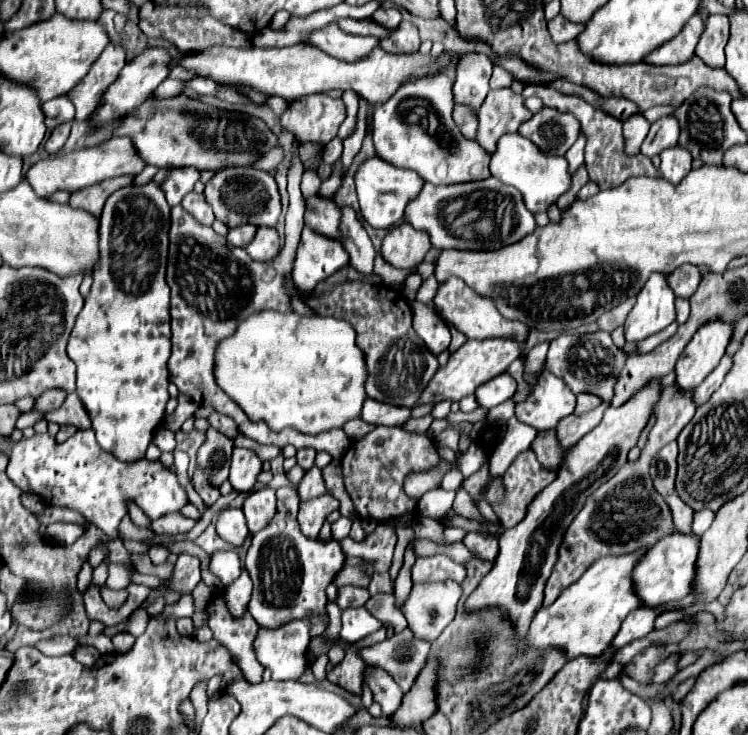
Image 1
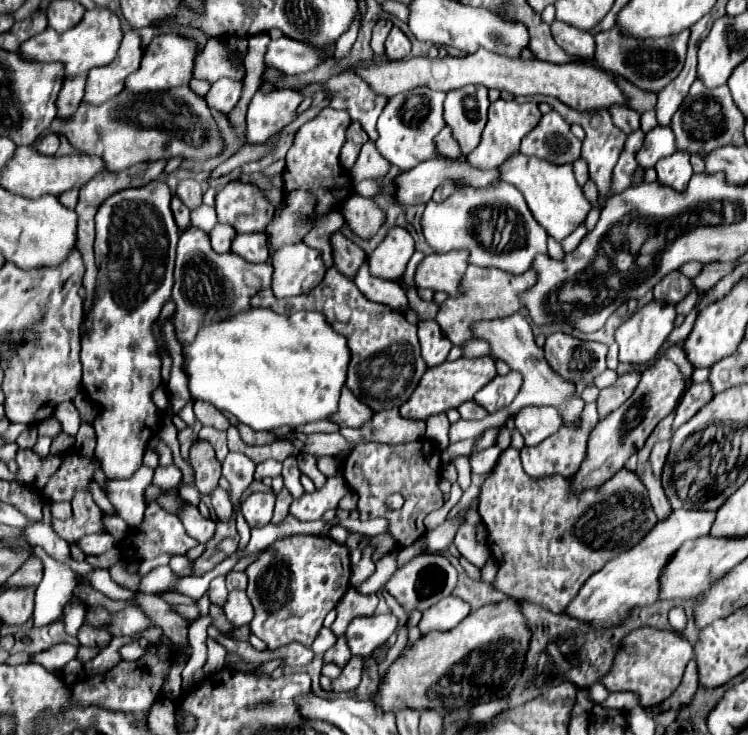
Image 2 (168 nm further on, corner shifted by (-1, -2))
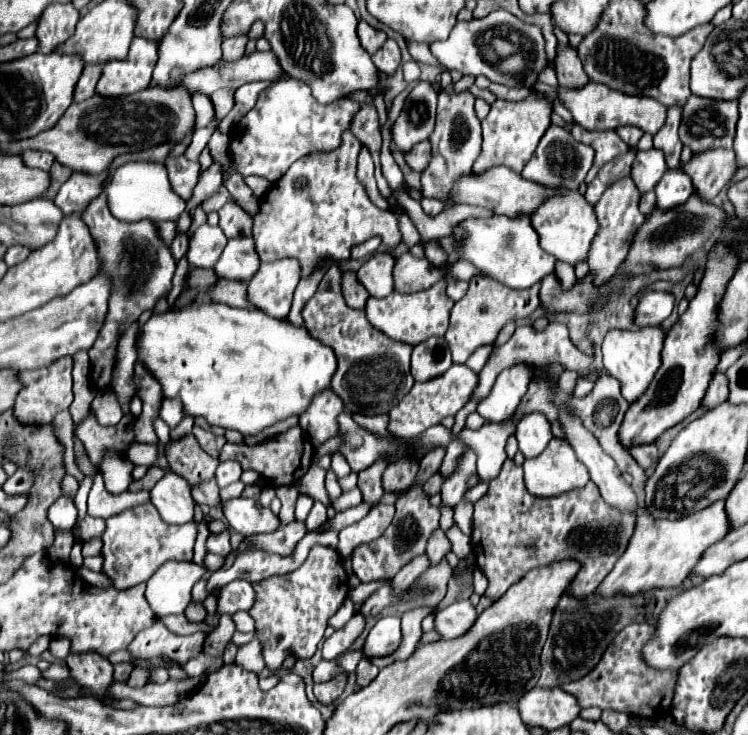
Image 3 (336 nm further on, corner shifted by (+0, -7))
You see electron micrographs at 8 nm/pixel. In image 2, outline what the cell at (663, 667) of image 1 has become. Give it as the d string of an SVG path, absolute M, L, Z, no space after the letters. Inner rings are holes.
M616 692L616 694L610 694L602 706L606 708L618 708L618 710L632 710L632 708L638 708L640 704L636 704L636 694L628 694L628 692Z

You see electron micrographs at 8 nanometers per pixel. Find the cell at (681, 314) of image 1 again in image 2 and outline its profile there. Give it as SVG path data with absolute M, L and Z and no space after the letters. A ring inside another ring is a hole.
M692 290L692 292L682 300L682 302L676 304L676 312L682 314L682 316L688 316L688 314L694 310L696 300L698 300L698 290Z

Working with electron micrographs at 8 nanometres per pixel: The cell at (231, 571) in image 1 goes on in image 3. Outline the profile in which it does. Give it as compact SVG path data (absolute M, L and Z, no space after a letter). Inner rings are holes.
M237 579L237 581L231 581L227 583L223 589L221 589L221 595L219 595L219 615L223 613L237 613L237 611L249 611L255 603L255 589L251 587L249 581L245 579Z

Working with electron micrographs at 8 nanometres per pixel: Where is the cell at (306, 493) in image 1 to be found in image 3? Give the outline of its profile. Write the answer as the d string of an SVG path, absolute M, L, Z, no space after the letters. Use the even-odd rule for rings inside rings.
M289 523L289 525L281 525L275 533L269 533L269 535L253 535L253 537L245 537L239 545L239 553L253 545L253 547L259 547L259 549L265 549L265 551L271 551L271 553L277 553L281 557L289 557L293 555L295 551L295 545L305 537L305 523Z

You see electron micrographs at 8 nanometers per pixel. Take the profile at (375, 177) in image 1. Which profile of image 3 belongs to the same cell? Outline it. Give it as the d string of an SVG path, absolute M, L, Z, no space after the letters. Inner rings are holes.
M493 167L481 175L475 175L475 173L463 175L453 187L453 199L457 203L479 205L479 207L485 207L497 215L507 215L507 217L515 217L515 215L531 217L537 211L537 207L541 207L541 203L547 201L551 195L555 195L553 189L543 187L539 183L525 181L521 175L511 171L509 167Z

